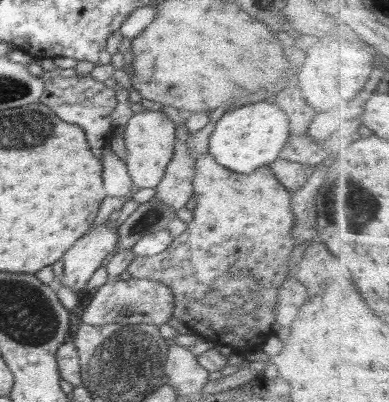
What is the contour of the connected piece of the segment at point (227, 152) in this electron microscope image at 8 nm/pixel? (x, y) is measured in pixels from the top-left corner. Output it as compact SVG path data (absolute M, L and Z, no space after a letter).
M256 102L235 107L216 122L209 137L209 153L218 164L240 174L250 174L258 167L269 165L279 158L278 152L288 142L288 116L274 104Z

